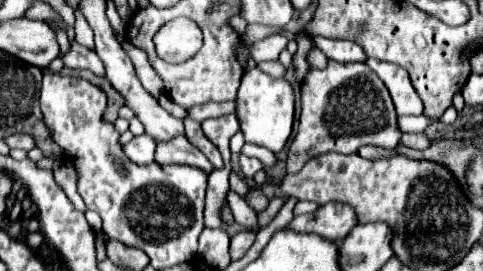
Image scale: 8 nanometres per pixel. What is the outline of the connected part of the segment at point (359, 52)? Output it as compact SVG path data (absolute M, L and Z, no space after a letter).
M314 36L314 44L332 60L340 62L364 62L364 50L358 44L352 44L348 40L332 40L324 36Z

